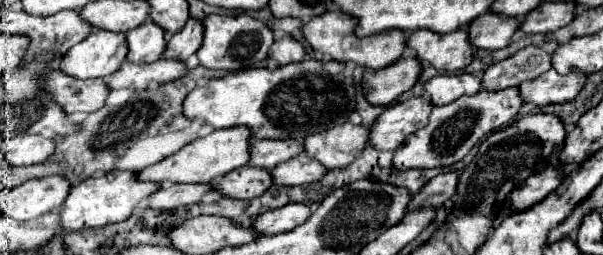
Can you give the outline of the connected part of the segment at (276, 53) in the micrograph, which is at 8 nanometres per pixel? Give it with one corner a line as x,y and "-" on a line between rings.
284,36
284,38
276,40
276,42
270,46
268,56
270,56
272,60
276,60
278,66
284,66
284,64
290,64
290,62
300,62
300,60
304,60
306,52
304,52
304,48
300,46
300,42
296,42
296,40
290,38
290,36

